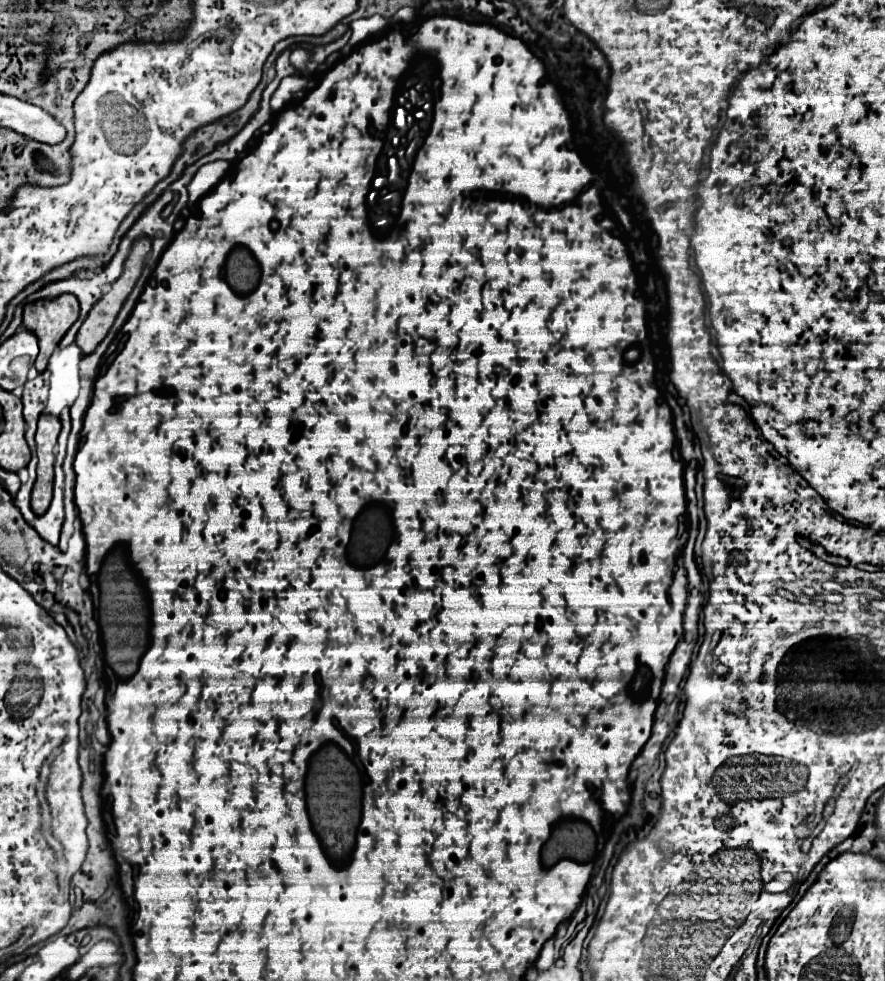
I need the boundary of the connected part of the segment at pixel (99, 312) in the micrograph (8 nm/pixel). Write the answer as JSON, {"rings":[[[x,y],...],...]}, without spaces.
{"rings":[[[140,236],[138,240],[134,240],[134,248],[130,248],[130,256],[126,258],[126,264],[124,264],[124,270],[122,270],[120,278],[118,278],[116,282],[112,282],[112,284],[110,284],[110,288],[102,294],[102,298],[98,300],[98,304],[94,304],[94,308],[88,312],[86,320],[82,322],[82,326],[80,326],[78,334],[76,334],[76,344],[82,348],[82,352],[84,352],[84,354],[94,352],[94,350],[96,350],[96,346],[98,346],[98,344],[104,340],[104,336],[108,334],[108,330],[110,330],[110,326],[114,324],[114,318],[116,318],[116,314],[118,314],[120,306],[124,304],[126,296],[132,292],[132,288],[134,288],[136,280],[140,278],[144,256],[146,256],[150,250],[152,250],[152,246],[150,246],[150,238],[148,238],[148,236]]]}

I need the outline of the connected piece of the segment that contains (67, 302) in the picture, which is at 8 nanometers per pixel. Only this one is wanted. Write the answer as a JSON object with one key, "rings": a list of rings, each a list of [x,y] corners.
{"rings":[[[60,294],[50,300],[36,300],[24,306],[24,328],[32,330],[40,342],[40,354],[36,358],[36,370],[44,372],[48,360],[66,334],[66,330],[76,322],[80,312],[78,298],[72,294]]]}

